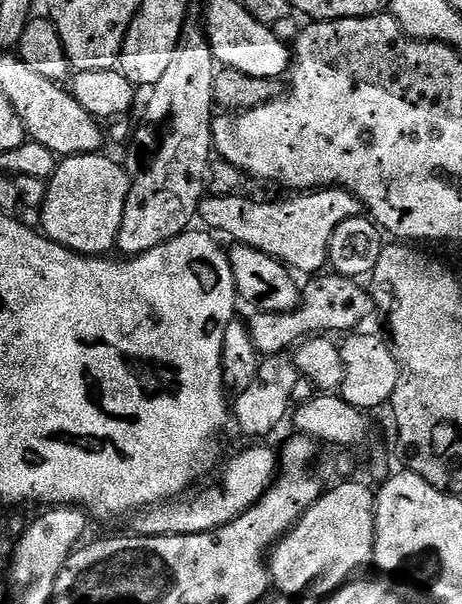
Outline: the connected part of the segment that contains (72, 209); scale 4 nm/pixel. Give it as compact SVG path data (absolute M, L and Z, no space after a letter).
M104 154L65 156L59 162L56 173L52 173L52 177L44 187L46 196L40 208L40 214L42 214L41 234L54 243L67 247L69 251L77 251L79 255L102 257L113 252L120 233L120 221L124 217L124 201L130 188L128 172L121 162L113 163Z

